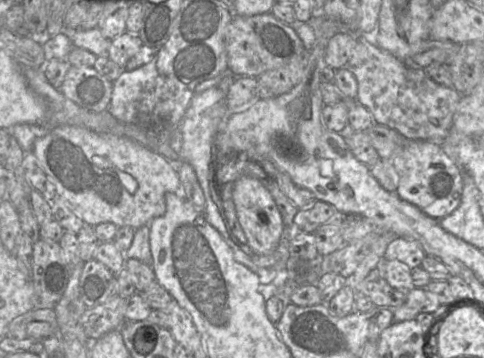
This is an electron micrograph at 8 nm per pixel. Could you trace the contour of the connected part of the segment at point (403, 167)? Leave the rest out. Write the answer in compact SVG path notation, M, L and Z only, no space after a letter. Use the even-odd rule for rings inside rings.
M406 140L388 160L391 160L398 175L395 193L401 199L437 220L450 215L459 206L463 192L462 170L444 151L440 142Z

